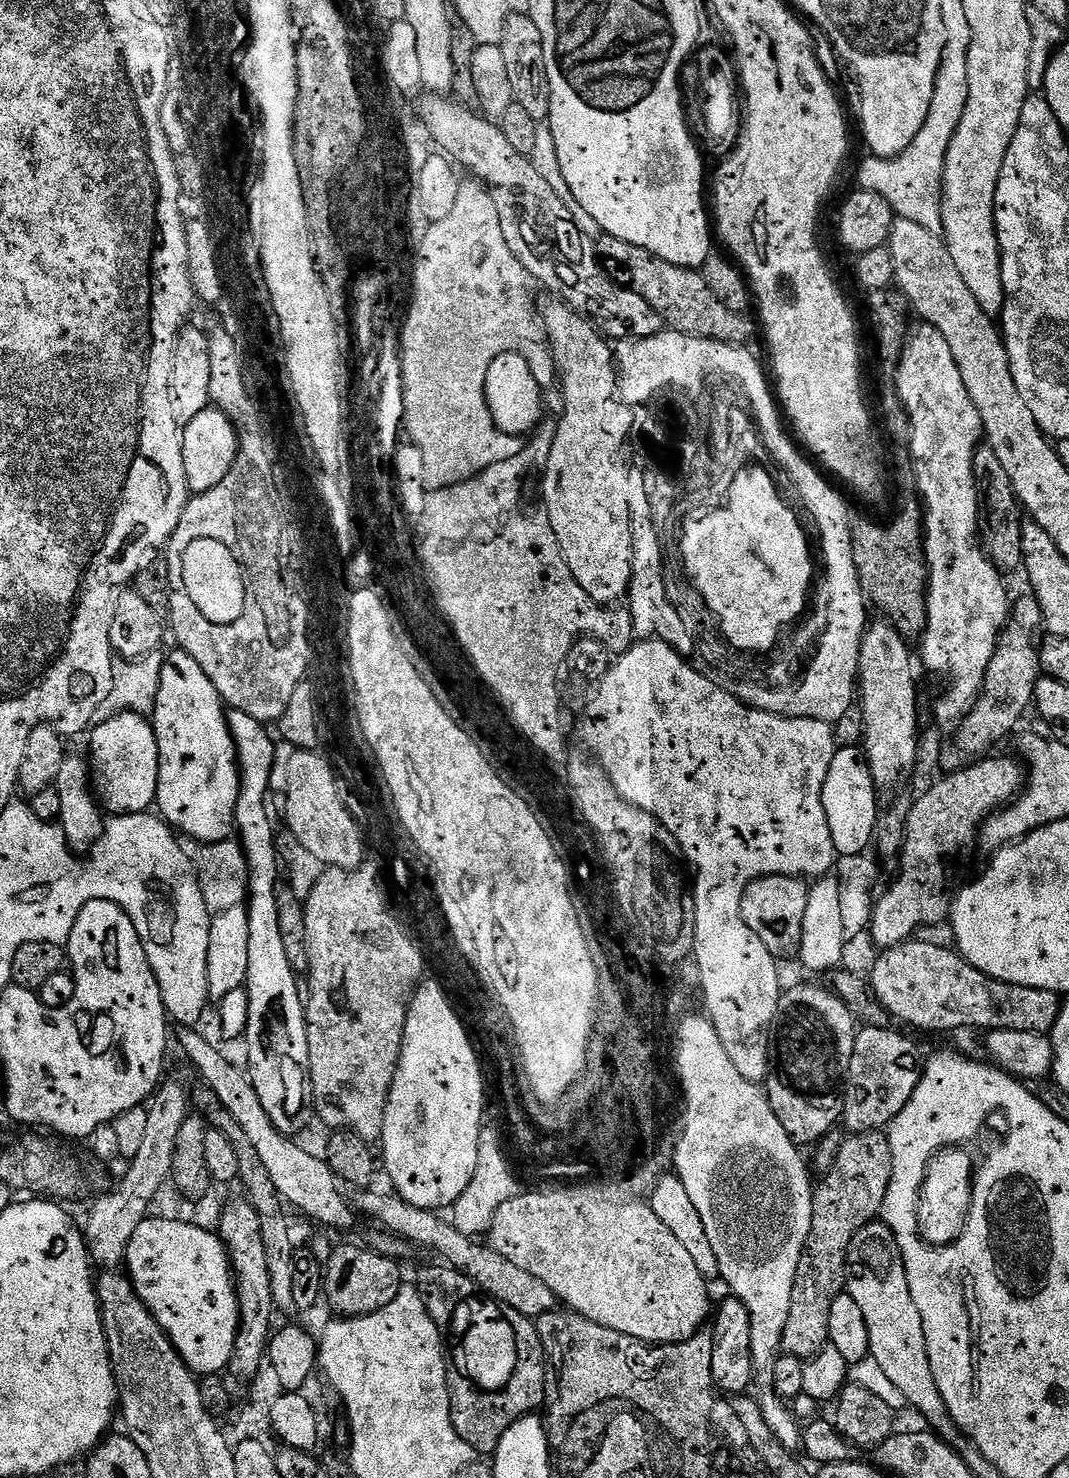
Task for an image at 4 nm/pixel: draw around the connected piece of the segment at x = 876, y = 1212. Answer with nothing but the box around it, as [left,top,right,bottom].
[783,1131,892,1358]

